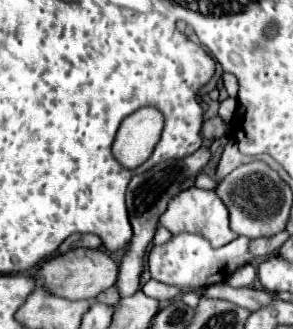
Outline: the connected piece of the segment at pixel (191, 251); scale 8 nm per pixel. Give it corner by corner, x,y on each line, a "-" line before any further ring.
178,233
178,235
172,235
172,239
166,241
164,245
154,245
150,249
150,253
148,253
150,275
152,275
152,279
156,279
160,283
166,283
166,285
172,285
172,287
180,287
182,291
194,291
196,287
222,283
238,267
242,267
246,263
252,263
254,257
252,257
248,245
250,245
250,239
236,237
228,245
214,249
200,235
194,235
194,233

